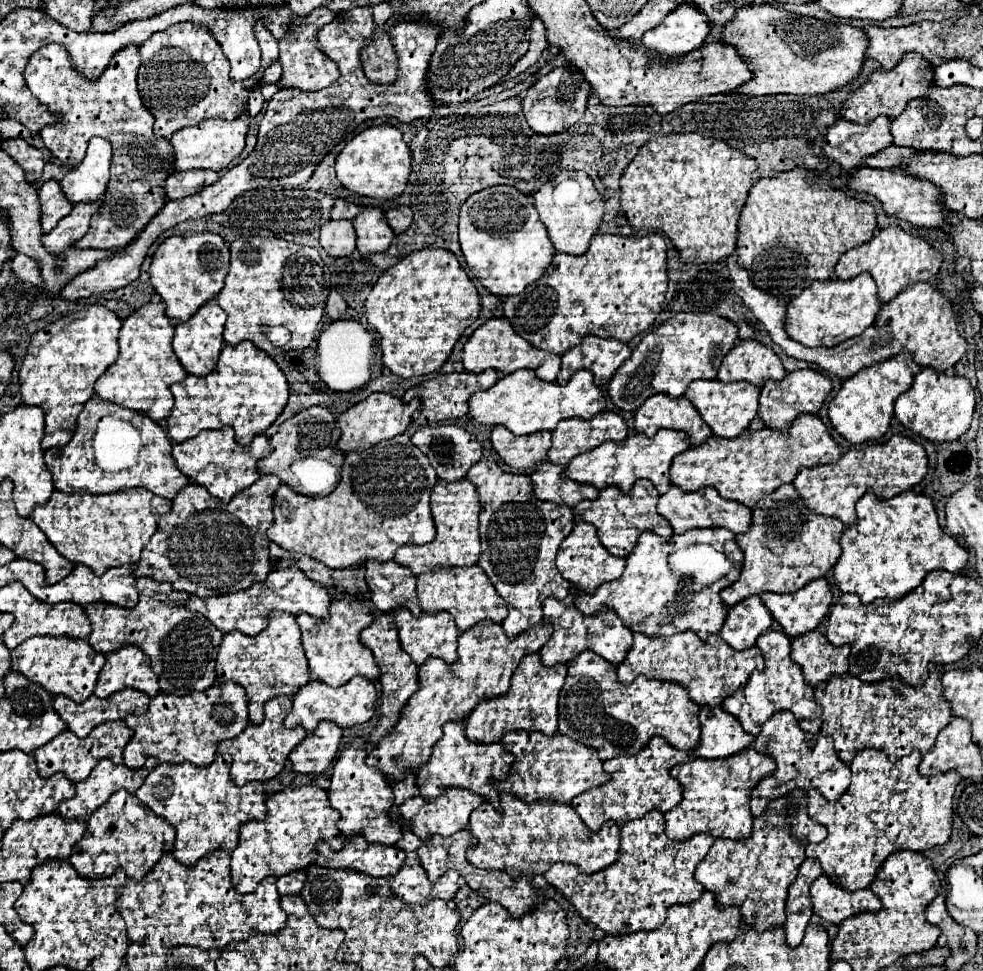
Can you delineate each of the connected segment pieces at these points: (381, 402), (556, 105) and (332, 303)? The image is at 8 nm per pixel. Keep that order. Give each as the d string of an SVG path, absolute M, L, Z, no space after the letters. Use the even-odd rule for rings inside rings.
M371 393L365 401L353 405L347 409L343 415L337 419L337 427L341 429L341 437L337 443L337 449L341 453L351 453L351 451L365 451L379 441L393 439L401 433L405 433L407 425L411 423L413 413L419 409L419 401L413 399L411 403L403 403L401 399L389 395L389 393Z
M571 65L557 67L527 89L527 95L523 99L523 113L525 113L529 127L535 133L539 135L563 133L583 117L589 95L591 93L589 93L587 81L583 79L583 75L579 75L579 71L575 71L575 67Z
M331 291L331 295L329 295L329 299L327 299L327 315L331 317L331 319L339 319L343 313L345 313L345 309L347 309L347 303L345 303L345 299L337 293L337 291Z

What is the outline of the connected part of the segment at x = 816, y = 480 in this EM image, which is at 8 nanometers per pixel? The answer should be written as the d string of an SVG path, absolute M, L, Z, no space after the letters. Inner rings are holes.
M893 435L887 443L867 445L863 449L851 449L835 465L823 465L813 469L803 469L797 473L793 487L799 491L799 497L805 505L825 517L835 517L843 525L855 525L855 503L867 493L873 491L879 499L891 499L913 485L921 483L927 475L927 453L925 449L903 435Z

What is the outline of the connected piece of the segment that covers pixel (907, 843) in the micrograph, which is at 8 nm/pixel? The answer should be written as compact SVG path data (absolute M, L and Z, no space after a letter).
M859 751L857 757L851 763L851 785L845 791L845 795L829 803L825 801L819 793L813 789L809 791L809 817L821 825L827 827L827 839L819 845L809 845L807 853L813 859L821 861L823 873L831 879L833 885L845 889L845 891L857 891L857 889L867 889L883 861L897 851L909 849L909 851L927 851L935 845L945 845L951 837L951 825L953 825L953 793L957 783L961 781L957 771L949 771L947 775L935 775L931 779L919 775L917 765L921 761L921 755L913 751L911 755L891 763L883 751Z

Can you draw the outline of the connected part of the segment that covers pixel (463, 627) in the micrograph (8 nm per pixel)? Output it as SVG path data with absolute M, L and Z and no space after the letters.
M479 565L463 567L463 569L451 567L451 569L431 571L431 575L419 575L417 577L417 597L419 597L419 605L423 613L429 613L429 615L435 615L439 611L451 613L455 617L459 631L467 631L481 621L503 623L507 617L505 601L497 595L495 587L491 585L489 577Z

